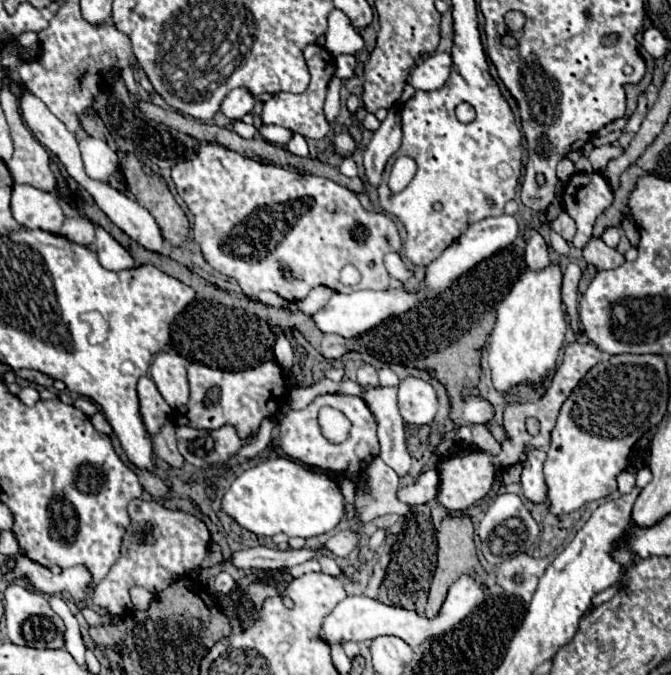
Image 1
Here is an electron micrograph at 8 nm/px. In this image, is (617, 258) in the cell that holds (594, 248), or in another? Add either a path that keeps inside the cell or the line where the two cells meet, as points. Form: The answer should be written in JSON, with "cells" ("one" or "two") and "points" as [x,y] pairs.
{"cells":"one","points":[[596,253]]}

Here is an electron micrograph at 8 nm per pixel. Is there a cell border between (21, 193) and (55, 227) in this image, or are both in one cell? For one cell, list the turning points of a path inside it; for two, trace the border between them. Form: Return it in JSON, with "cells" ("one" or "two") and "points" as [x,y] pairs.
{"cells":"one","points":[[26,208],[45,218]]}

